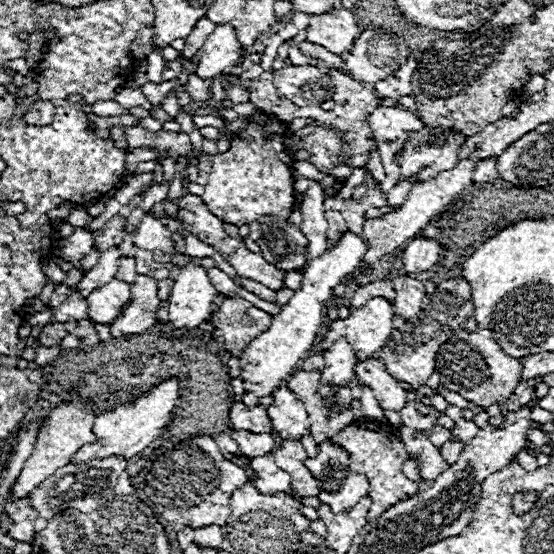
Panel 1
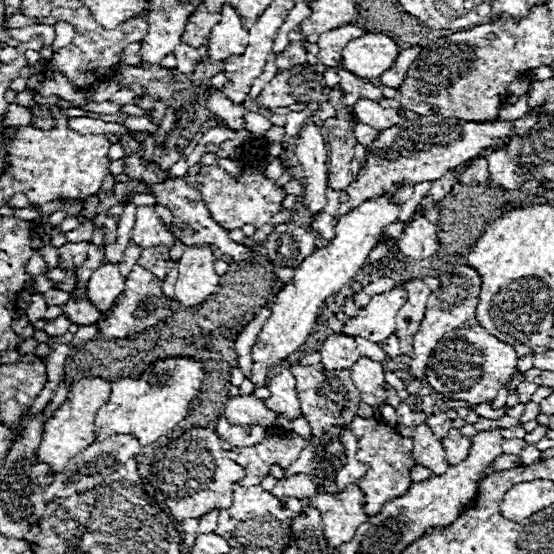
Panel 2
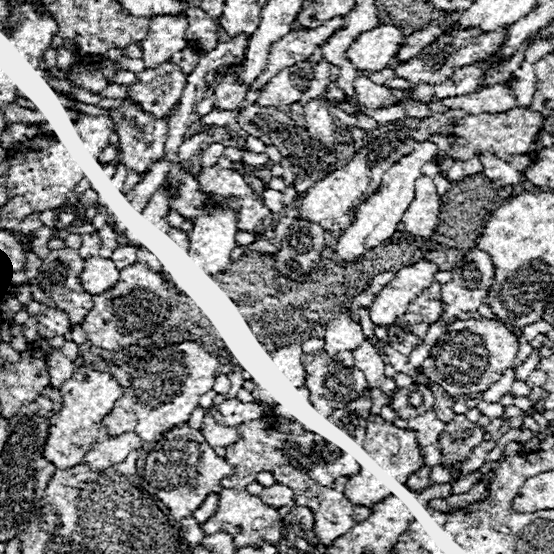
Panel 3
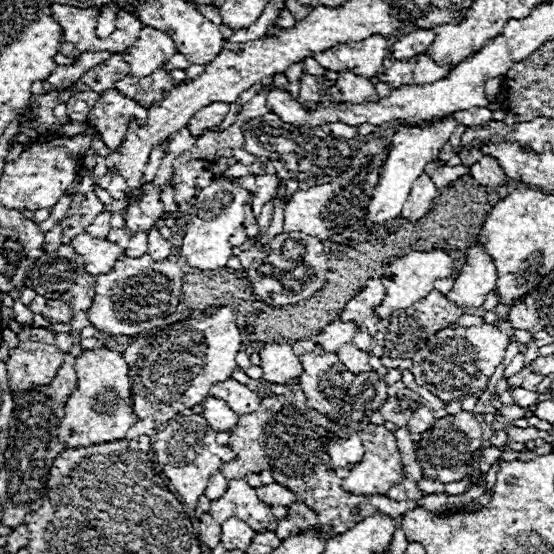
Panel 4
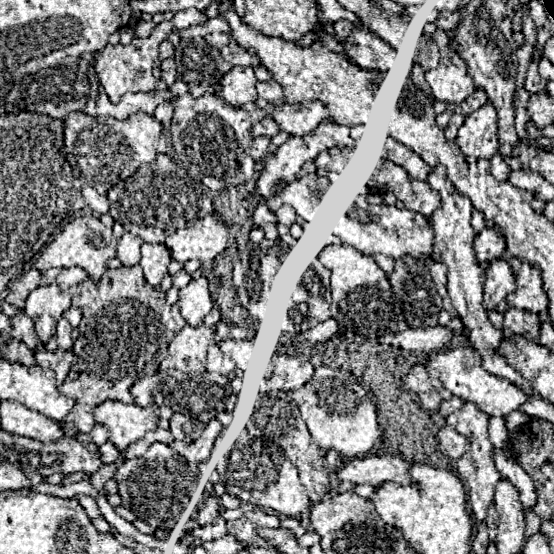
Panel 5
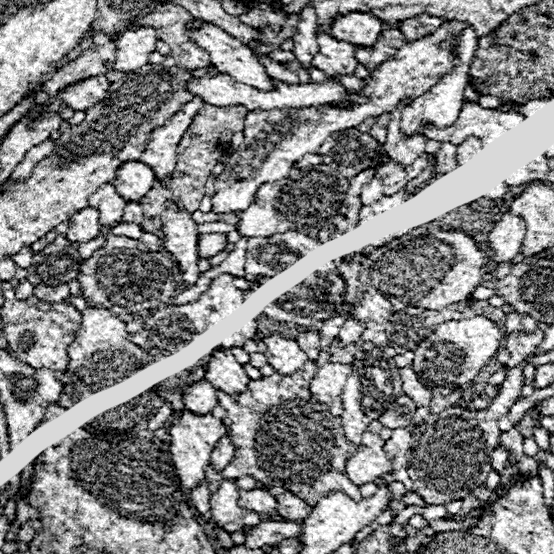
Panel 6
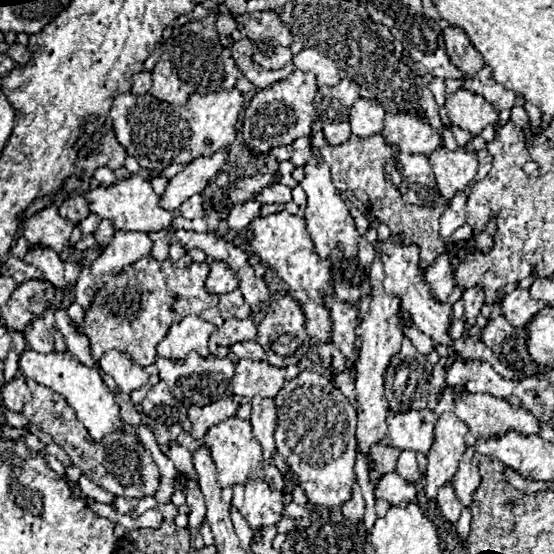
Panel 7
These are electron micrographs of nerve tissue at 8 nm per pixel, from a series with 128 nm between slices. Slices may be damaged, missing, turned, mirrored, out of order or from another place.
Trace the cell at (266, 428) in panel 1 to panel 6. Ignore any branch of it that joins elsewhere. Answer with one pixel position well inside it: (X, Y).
(225, 373)

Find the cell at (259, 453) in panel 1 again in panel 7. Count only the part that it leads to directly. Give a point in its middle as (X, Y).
(193, 181)

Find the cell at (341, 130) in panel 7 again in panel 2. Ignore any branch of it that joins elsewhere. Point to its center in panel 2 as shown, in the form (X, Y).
(130, 259)

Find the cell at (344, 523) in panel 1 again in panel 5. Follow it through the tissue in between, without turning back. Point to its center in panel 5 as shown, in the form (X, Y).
(120, 308)

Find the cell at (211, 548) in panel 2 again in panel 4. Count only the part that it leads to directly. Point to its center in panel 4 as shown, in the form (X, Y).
(236, 535)

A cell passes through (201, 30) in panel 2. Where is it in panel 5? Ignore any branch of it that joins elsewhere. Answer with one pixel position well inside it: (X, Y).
(542, 110)

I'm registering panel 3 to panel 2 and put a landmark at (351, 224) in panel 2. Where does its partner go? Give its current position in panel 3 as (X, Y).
(358, 217)

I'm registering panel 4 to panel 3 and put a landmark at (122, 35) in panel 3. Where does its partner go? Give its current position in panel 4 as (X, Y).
(115, 42)

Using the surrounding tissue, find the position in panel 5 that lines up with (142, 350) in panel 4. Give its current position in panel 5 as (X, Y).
(158, 169)

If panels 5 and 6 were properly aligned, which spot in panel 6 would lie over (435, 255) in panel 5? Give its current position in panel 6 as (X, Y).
(295, 117)

